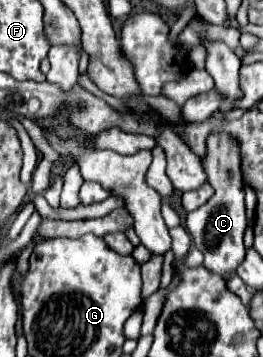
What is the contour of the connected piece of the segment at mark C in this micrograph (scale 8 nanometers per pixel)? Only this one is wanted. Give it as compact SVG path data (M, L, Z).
M212 134L208 138L208 154L202 160L208 182L216 190L214 196L194 212L188 212L186 228L194 240L196 248L202 248L204 268L212 274L228 280L246 256L242 236L246 230L246 208L244 208L244 182L240 172L240 154L238 144L228 134Z

